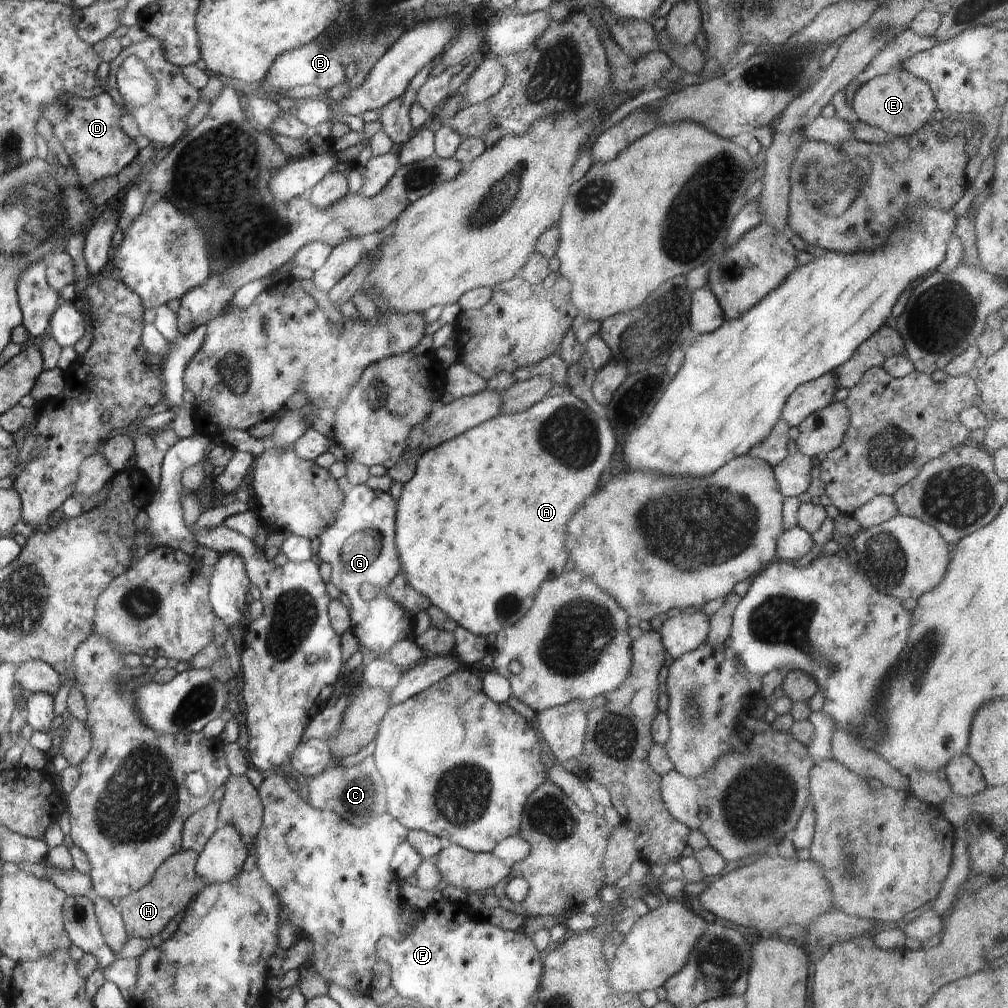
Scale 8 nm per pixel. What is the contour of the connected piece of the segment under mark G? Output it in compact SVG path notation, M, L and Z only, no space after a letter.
M366 483L352 485L344 491L342 504L334 514L334 518L326 524L324 532L317 537L320 540L317 556L328 562L332 568L330 582L350 600L350 631L359 640L361 649L369 655L378 657L387 657L390 647L397 640L403 638L414 640L416 637L413 617L388 594L391 580L404 569L395 543L396 511L397 502L389 493L374 490Z

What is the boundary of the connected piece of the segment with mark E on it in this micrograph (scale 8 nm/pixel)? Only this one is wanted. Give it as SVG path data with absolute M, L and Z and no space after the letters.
M900 67L862 84L852 98L851 108L855 120L897 137L914 135L920 129L928 128L932 113L937 111L929 85Z

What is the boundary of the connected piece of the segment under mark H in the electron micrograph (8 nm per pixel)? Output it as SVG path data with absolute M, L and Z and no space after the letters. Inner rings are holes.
M182 850L170 856L154 872L153 880L150 880L146 887L121 900L118 909L130 937L149 940L155 934L161 933L165 925L173 920L180 910L188 908L189 902L205 888L202 878L194 872L196 860L197 855L192 850Z

